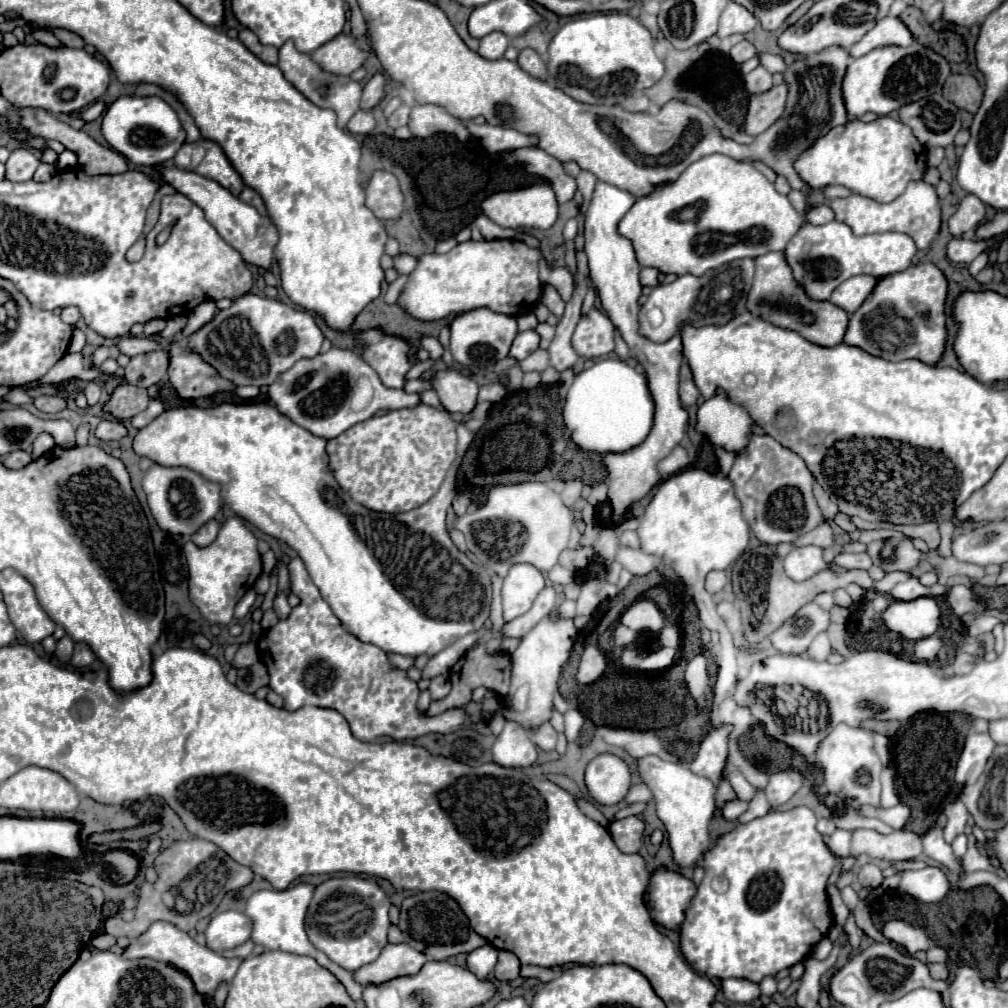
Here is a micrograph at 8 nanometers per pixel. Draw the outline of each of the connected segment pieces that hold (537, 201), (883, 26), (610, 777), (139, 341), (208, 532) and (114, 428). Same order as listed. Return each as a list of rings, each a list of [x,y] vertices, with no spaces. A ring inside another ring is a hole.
[[[534,184],[524,190],[512,190],[512,192],[498,192],[492,194],[482,202],[482,212],[496,222],[502,228],[536,228],[536,230],[548,230],[554,226],[558,218],[558,200],[554,190],[548,184]]]
[[[886,16],[860,42],[850,48],[850,54],[852,58],[860,58],[880,46],[910,46],[912,40],[912,32],[898,16]]]
[[[600,754],[586,766],[586,788],[598,804],[618,804],[630,788],[630,770],[624,760]]]
[[[124,336],[124,338],[118,338],[116,348],[126,356],[136,356],[142,352],[158,350],[160,344],[156,344],[152,338],[146,338],[146,336]]]
[[[210,520],[210,522],[206,522],[198,532],[192,534],[192,542],[198,544],[198,546],[208,546],[208,544],[214,542],[218,530],[220,530],[220,524],[218,524],[216,520]]]
[[[102,420],[96,428],[96,436],[100,440],[120,440],[128,434],[128,428],[120,420]]]

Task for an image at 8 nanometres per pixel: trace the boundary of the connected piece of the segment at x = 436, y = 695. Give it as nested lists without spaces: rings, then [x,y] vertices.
[[[444,676],[432,678],[432,682],[430,682],[430,686],[428,686],[428,692],[430,692],[432,700],[442,700],[442,698],[446,698],[448,692],[450,692],[450,680],[444,678]]]

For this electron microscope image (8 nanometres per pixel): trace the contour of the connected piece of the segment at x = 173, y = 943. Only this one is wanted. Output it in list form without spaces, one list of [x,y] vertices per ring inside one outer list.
[[[154,922],[140,938],[132,940],[132,944],[124,950],[124,956],[126,958],[150,958],[150,960],[158,960],[158,962],[176,966],[178,970],[186,972],[192,978],[196,992],[206,1000],[212,998],[212,994],[218,990],[218,986],[222,982],[230,982],[234,978],[234,974],[242,962],[240,958],[224,958],[220,954],[214,954],[206,946],[196,944],[186,932],[178,930],[170,922]]]

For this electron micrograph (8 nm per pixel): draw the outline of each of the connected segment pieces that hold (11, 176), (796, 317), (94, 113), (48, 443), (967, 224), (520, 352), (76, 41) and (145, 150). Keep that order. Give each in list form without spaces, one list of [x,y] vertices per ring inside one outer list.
[[[18,148],[6,160],[6,178],[12,182],[26,182],[34,176],[38,164],[40,160],[28,148]]]
[[[768,252],[766,256],[758,256],[754,262],[756,276],[746,300],[746,310],[752,316],[762,318],[780,328],[790,328],[818,346],[836,346],[842,342],[848,326],[848,314],[828,300],[810,300],[806,292],[802,292],[802,286],[794,280],[790,264],[786,264],[784,252]]]
[[[96,101],[88,108],[85,108],[81,112],[73,113],[71,116],[74,118],[82,119],[85,122],[90,122],[100,117],[106,108],[107,106],[102,101]]]
[[[42,432],[42,436],[38,436],[38,440],[34,440],[34,452],[32,458],[40,458],[44,452],[48,452],[54,446],[54,438],[46,436],[46,432]]]
[[[968,194],[966,200],[960,202],[956,214],[952,216],[950,230],[954,236],[962,236],[964,232],[980,226],[984,222],[984,218],[986,218],[984,204],[974,194]]]
[[[526,330],[526,332],[520,332],[512,344],[512,350],[510,350],[510,356],[514,356],[516,360],[524,360],[526,356],[530,356],[536,348],[540,346],[540,336],[536,330]]]
[[[54,28],[52,34],[68,48],[84,48],[84,40],[74,32],[68,32],[68,30],[62,30],[62,28]]]
[[[122,96],[118,98],[104,114],[102,134],[108,144],[126,156],[130,162],[138,166],[156,166],[162,164],[178,152],[184,144],[184,130],[176,112],[158,96],[138,98],[138,96]]]

